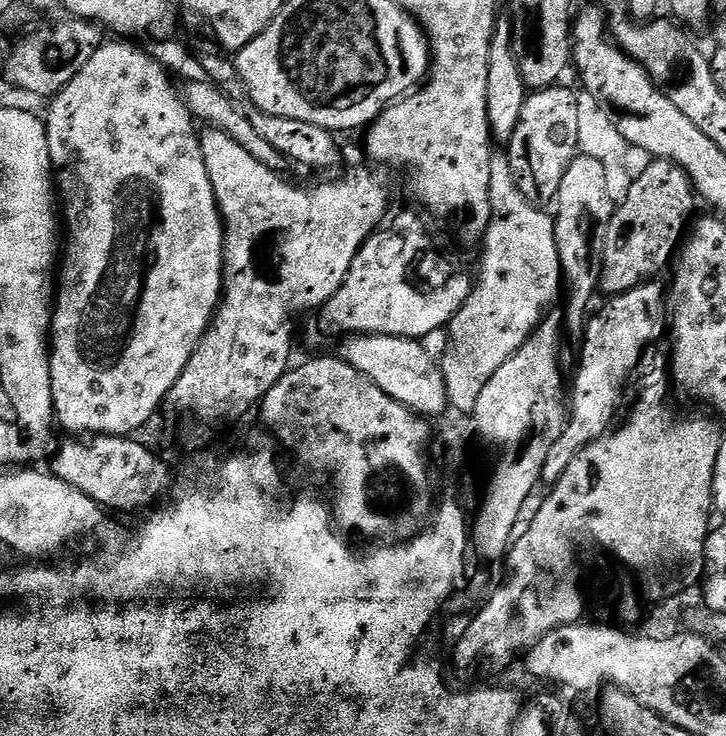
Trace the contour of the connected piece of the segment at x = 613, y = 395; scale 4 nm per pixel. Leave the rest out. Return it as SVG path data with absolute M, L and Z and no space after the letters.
M645 282L628 292L613 295L609 299L612 301L587 321L580 344L584 344L580 348L580 365L576 368L576 378L570 382L567 422L546 458L545 471L564 472L564 464L570 464L581 449L611 427L633 379L632 371L639 366L644 351L663 332L665 335L670 324L669 301L664 301L664 288L656 283Z

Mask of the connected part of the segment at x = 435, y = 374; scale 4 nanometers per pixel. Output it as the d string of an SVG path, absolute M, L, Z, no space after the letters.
M349 335L348 340L338 349L341 360L346 361L354 370L366 374L378 390L390 394L399 404L404 404L421 418L435 416L440 418L449 408L447 388L439 363L427 352L421 341L397 336L357 336Z

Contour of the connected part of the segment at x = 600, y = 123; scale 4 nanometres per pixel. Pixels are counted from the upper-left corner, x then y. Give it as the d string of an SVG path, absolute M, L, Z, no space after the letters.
M581 89L576 95L578 102L578 142L577 151L586 157L598 160L606 173L607 193L614 205L626 202L630 187L642 178L643 172L653 162L648 150L632 146L616 126L615 119L599 97Z

